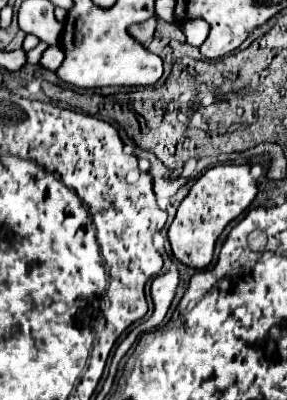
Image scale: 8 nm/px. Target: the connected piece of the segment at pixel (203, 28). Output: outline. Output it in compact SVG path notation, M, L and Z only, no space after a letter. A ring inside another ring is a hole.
M189 21L181 31L185 33L187 43L193 47L199 47L207 39L207 25L203 25L203 21Z

